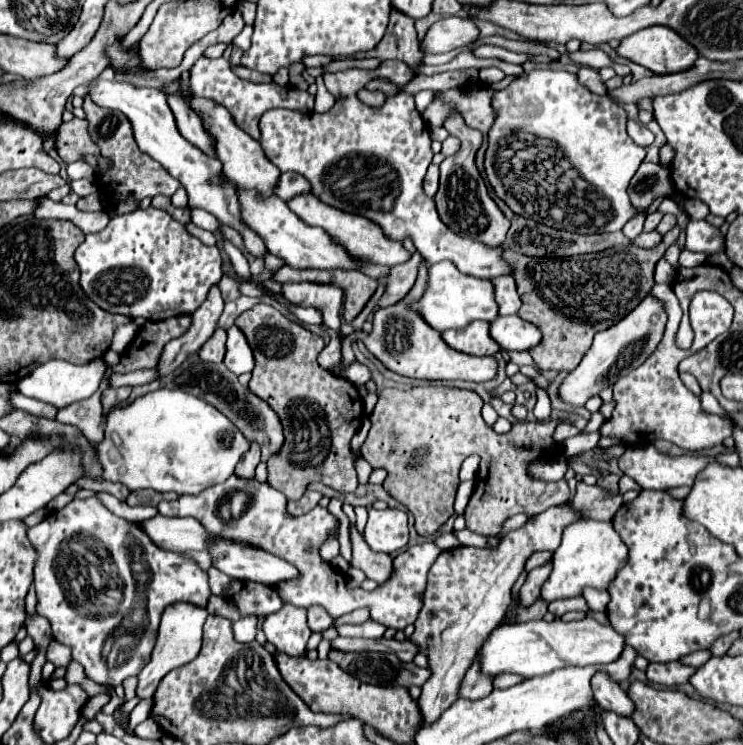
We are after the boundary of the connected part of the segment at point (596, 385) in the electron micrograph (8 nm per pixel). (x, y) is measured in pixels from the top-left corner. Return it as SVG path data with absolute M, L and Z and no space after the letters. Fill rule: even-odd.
M645 297L627 317L595 335L595 341L583 355L581 363L559 385L559 399L573 407L585 405L587 399L599 395L605 387L611 387L619 377L625 377L627 373L637 369L659 345L663 329L665 311L661 309L661 303L655 303L651 297Z

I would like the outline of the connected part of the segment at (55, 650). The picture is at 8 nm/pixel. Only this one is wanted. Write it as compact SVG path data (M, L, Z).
M53 639L47 648L46 658L55 667L67 667L71 661L71 649Z

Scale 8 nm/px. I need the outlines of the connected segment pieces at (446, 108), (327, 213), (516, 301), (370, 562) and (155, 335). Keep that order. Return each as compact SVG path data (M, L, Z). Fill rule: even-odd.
M481 81L465 87L447 89L425 109L423 119L433 129L433 127L443 127L449 115L459 113L461 119L467 123L467 127L487 135L497 119L497 111L491 105L495 93L497 93L495 89L487 87Z
M305 193L301 197L293 197L289 203L289 209L299 215L307 225L315 225L325 229L335 241L341 241L341 245L345 245L345 249L349 249L349 253L353 253L353 257L365 257L365 261L373 261L377 265L397 265L397 263L405 263L411 259L411 253L403 247L401 241L393 241L385 235L385 231L375 223L369 221L367 217L359 217L353 213L345 213L341 209L333 209L329 205L325 205L323 201L317 201L315 195Z
M497 277L493 279L495 293L497 293L497 303L501 307L501 315L517 315L521 309L523 301L517 293L517 285L513 277Z
M355 525L349 527L349 533L351 533L351 547L353 547L353 557L349 565L361 569L369 579L377 583L385 581L391 573L391 557L387 553L371 551Z
M177 315L169 321L147 321L139 329L139 335L129 349L121 355L121 363L113 371L125 373L141 367L155 367L165 343L183 335L189 329L189 321L191 315Z

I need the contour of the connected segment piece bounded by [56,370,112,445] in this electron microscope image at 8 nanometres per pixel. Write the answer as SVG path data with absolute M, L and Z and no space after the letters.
M110 370L106 371L98 391L91 397L83 399L83 401L75 401L75 403L57 411L56 420L64 424L75 425L77 429L85 431L91 445L95 445L103 437L105 417L103 417L103 405L101 405L100 397L102 392L110 386L109 377L111 374Z

